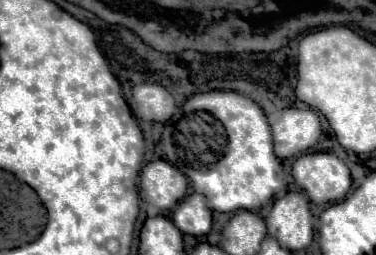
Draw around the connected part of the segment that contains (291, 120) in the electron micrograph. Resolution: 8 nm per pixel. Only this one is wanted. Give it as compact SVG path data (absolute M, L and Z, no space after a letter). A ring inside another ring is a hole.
M289 107L281 111L281 117L273 123L275 155L289 159L311 149L321 137L321 123L313 109Z

